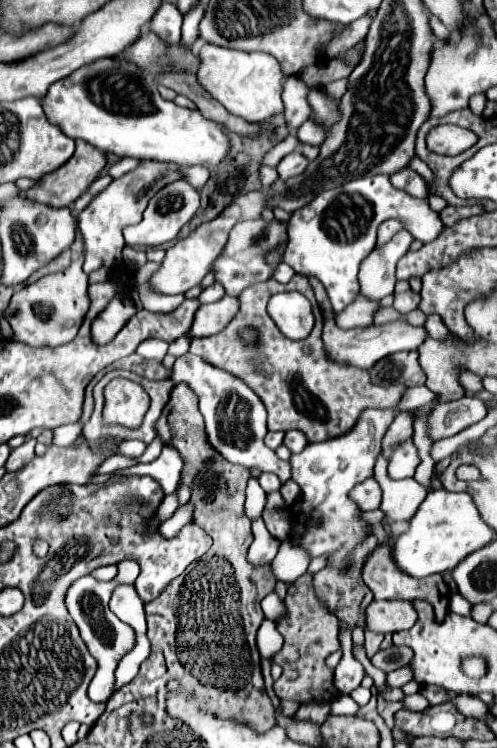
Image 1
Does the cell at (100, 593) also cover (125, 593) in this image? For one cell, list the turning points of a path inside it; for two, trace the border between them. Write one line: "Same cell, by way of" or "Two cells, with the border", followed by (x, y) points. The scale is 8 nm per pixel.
Two cells, with the border (134, 583), (117, 585), (112, 592), (109, 607), (120, 620), (125, 621), (126, 624), (129, 624), (136, 630)

